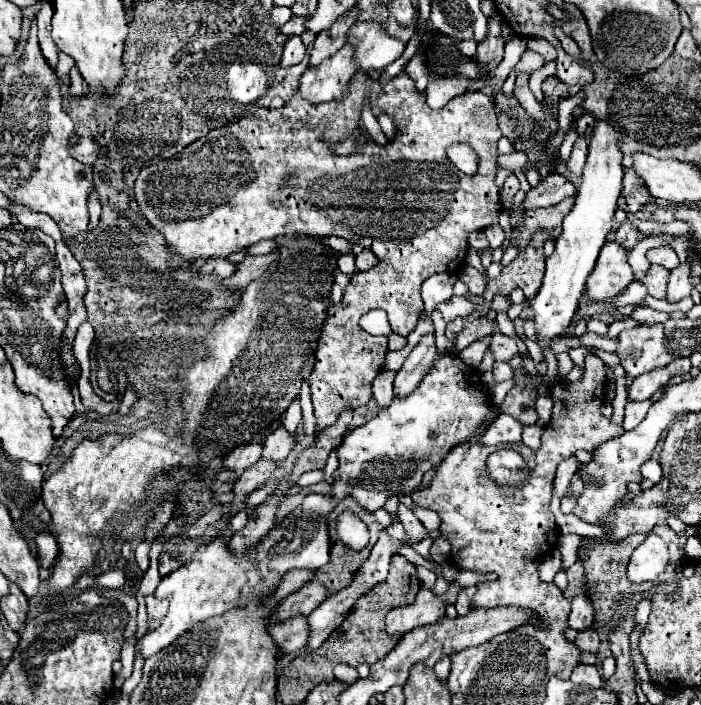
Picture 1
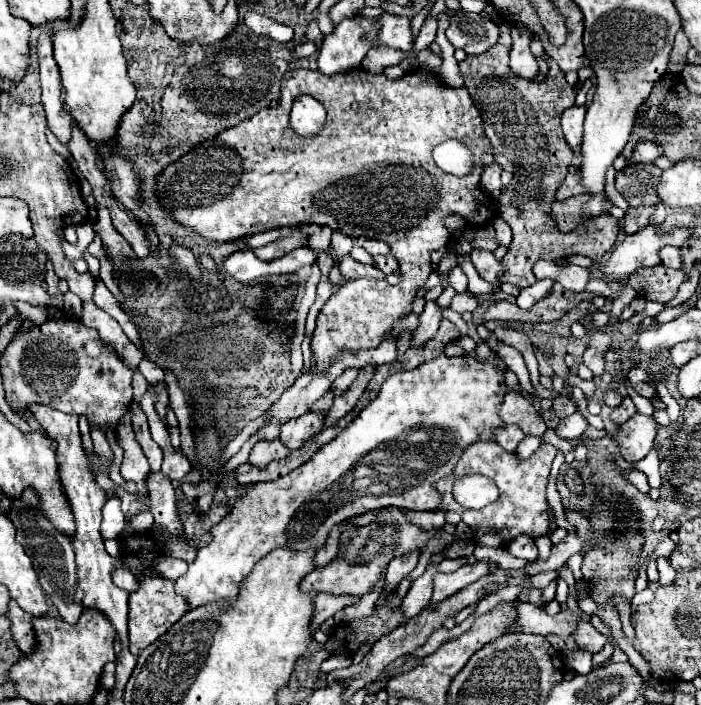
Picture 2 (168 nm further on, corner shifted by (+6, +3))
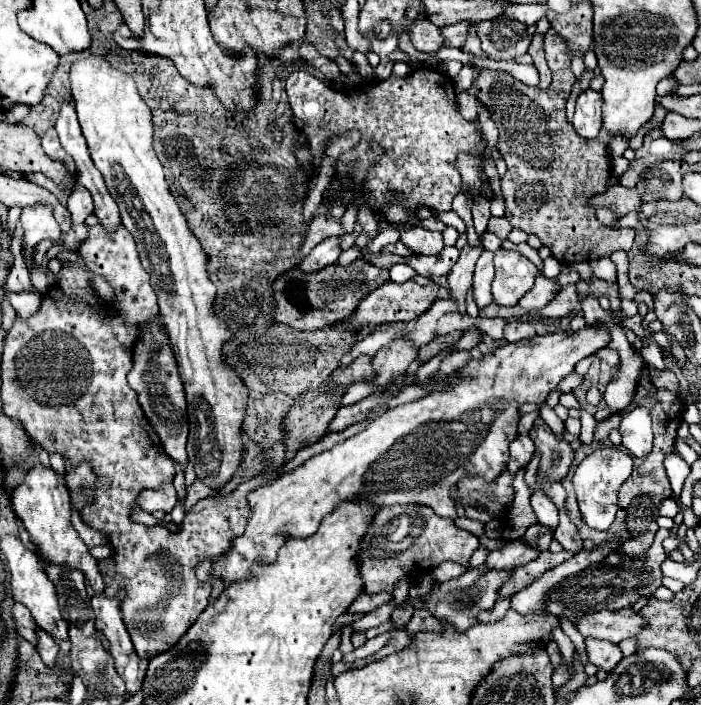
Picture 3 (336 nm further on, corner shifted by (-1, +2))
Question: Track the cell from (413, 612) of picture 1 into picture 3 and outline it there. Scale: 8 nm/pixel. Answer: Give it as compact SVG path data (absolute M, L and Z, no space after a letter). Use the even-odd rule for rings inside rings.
M519 539L509 541L501 551L493 551L485 565L487 569L497 569L497 571L505 571L505 569L515 569L519 565L525 565L529 561L533 561L539 553L531 547L527 547L525 543L521 543Z

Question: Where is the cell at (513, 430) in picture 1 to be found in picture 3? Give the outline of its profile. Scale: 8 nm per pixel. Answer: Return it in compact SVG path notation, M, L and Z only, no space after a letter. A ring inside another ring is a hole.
M519 435L513 443L511 443L511 459L509 459L509 465L507 469L511 473L517 473L517 469L525 467L529 461L531 461L531 455L535 451L535 445L531 441L529 435Z

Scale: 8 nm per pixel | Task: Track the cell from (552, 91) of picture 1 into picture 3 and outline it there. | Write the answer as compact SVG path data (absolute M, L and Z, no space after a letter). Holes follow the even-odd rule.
M553 29L545 35L545 59L553 73L553 83L549 91L521 91L521 81L515 81L513 75L505 71L491 71L479 69L473 79L473 93L475 97L487 107L491 119L499 129L499 143L497 149L507 163L507 173L501 179L501 191L507 203L507 221L513 227L519 227L525 233L535 233L545 247L551 249L551 255L563 263L571 265L577 261L589 261L589 245L591 245L591 259L609 257L613 251L629 251L633 247L635 229L621 229L621 227L605 227L595 217L595 209L587 207L587 199L599 195L607 189L611 157L607 149L595 139L587 141L581 139L571 123L565 117L565 103L571 95L571 87L575 83L575 75L571 73L571 55L567 47L563 47L563 39L557 37Z

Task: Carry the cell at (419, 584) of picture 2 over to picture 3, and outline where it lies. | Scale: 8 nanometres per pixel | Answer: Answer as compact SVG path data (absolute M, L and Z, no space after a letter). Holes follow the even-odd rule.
M391 629L387 633L383 633L375 638L367 640L363 646L354 649L352 652L344 655L342 660L348 663L352 663L356 660L365 658L378 652L391 639L394 632L395 630Z

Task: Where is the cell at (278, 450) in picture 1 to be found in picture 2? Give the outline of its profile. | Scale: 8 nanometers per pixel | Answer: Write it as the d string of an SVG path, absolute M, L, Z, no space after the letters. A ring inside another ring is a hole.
M306 412L304 416L300 416L298 420L288 420L282 430L280 430L280 440L290 448L296 450L302 444L306 444L308 440L312 440L314 436L318 436L324 428L324 414L318 412Z

